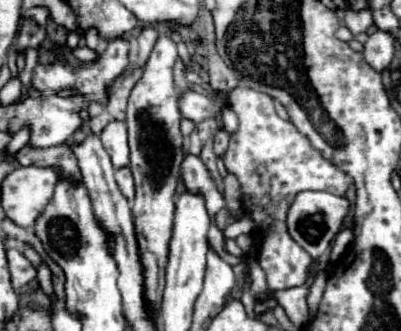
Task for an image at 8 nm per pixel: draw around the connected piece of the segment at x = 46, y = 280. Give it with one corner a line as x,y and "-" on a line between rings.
44,261
38,267
38,283
40,283
40,289
50,297
52,305
56,305
56,293
54,293
54,287
52,287
52,271

